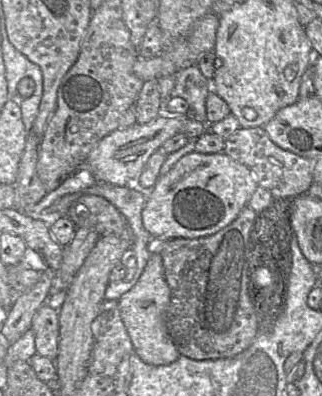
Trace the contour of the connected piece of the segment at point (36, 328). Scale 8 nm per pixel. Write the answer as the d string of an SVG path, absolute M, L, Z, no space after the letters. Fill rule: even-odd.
M44 303L33 318L31 330L35 337L36 354L55 361L59 351L58 307Z

